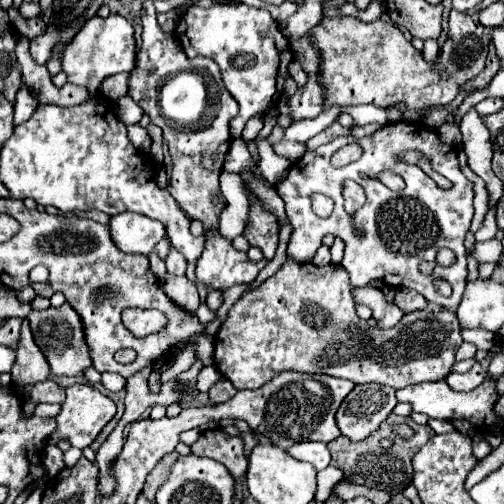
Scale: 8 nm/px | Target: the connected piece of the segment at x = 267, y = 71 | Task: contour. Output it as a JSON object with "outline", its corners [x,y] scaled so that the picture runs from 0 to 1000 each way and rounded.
{"outline":[[[480,4],[464,12],[429,8],[421,16],[377,12],[349,48],[345,67],[357,79],[369,111],[377,119],[385,111],[421,115],[437,131],[448,179],[476,206],[476,222],[456,242],[460,274],[480,266],[484,246],[496,230],[524,226],[548,206],[548,198],[563,179],[567,159],[575,155],[571,143],[571,131],[579,123],[575,87],[567,87],[567,95],[556,95],[544,63],[548,63],[548,44],[528,24]]]}

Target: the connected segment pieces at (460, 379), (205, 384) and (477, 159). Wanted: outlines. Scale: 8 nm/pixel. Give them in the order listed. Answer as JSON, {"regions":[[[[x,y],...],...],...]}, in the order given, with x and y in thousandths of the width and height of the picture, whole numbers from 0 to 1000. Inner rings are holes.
{"regions":[[[[968,698],[964,714],[944,718],[944,722],[937,726],[937,734],[925,738],[925,742],[893,738],[893,742],[885,746],[889,766],[893,766],[897,774],[913,774],[913,778],[925,778],[925,774],[937,774],[937,770],[952,766],[956,754],[964,750],[964,734],[968,734],[968,722],[972,722],[972,706],[976,706],[976,698]]],[[[405,726],[397,746],[393,746],[393,774],[397,778],[413,778],[421,762],[429,762],[440,750],[440,742],[433,738],[429,726]]],[[[933,218],[921,230],[921,238],[913,246],[913,262],[921,270],[917,294],[933,317],[929,329],[964,361],[964,373],[972,381],[972,401],[984,405],[988,393],[996,389],[996,365],[980,349],[980,341],[972,341],[972,317],[976,317],[972,262],[968,262],[968,254],[960,254],[956,234],[948,230],[944,218]]]]}

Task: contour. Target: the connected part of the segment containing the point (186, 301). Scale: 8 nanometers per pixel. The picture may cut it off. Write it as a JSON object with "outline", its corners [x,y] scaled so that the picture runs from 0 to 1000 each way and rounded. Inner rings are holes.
{"outline":[[[329,544],[321,575],[329,579],[329,587],[357,607],[361,615],[369,615],[373,623],[389,623],[397,595],[393,595],[393,579],[385,560],[377,560],[369,548],[337,548]]]}

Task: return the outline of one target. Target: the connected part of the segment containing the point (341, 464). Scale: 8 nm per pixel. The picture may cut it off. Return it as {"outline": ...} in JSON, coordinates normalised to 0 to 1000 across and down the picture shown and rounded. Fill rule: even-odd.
{"outline":[[[778,817],[768,833],[754,841],[754,849],[738,857],[738,865],[730,865],[718,877],[698,877],[687,865],[675,865],[667,873],[659,873],[651,881],[651,893],[659,901],[659,925],[679,929],[687,937],[687,948],[694,956],[714,956],[726,960],[730,968],[762,968],[770,976],[798,976],[813,956],[817,956],[817,909],[821,901],[861,865],[861,853],[845,841],[817,841],[810,829],[790,825]],[[806,839],[813,841],[825,853],[825,865],[817,873],[794,873],[786,861],[778,861],[778,841]],[[754,873],[778,873],[778,885],[766,893],[754,885]]]}

